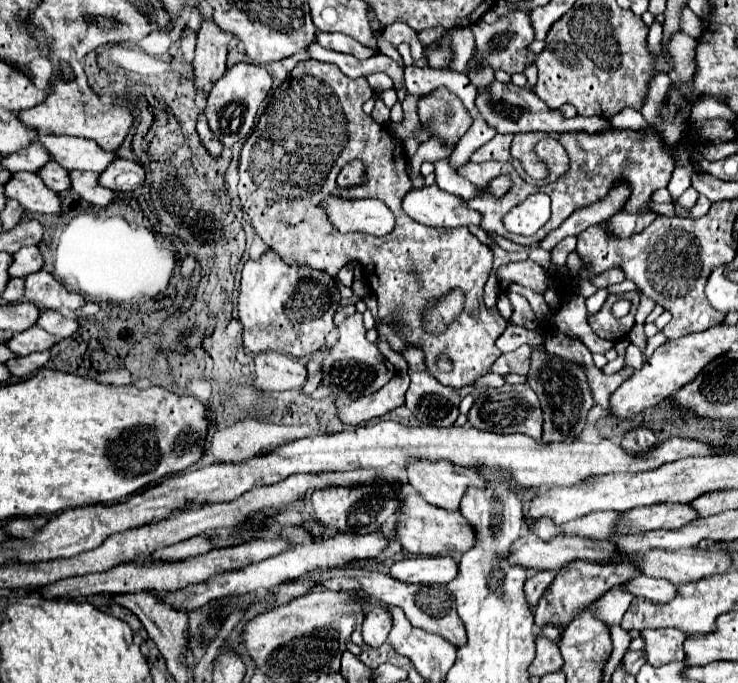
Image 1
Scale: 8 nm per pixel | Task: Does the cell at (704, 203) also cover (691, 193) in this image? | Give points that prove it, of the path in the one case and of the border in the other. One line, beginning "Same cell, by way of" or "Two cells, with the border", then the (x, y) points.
Two cells, with the border (675, 203), (680, 205), (682, 209), (692, 210), (692, 208), (697, 204), (697, 201), (700, 196)

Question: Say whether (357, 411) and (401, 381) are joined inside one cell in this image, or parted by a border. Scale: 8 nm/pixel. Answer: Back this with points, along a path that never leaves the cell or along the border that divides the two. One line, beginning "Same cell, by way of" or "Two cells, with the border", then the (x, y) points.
Same cell, by way of (381, 397)

